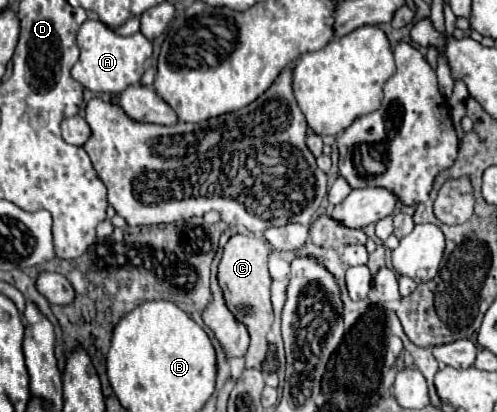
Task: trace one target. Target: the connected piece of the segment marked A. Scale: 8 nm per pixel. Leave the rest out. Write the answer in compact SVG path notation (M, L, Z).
M84 21L78 31L80 59L72 67L72 77L86 89L94 93L118 95L128 85L138 85L146 71L146 61L152 55L152 43L142 35L134 33L130 37L120 37L108 29L102 21Z

